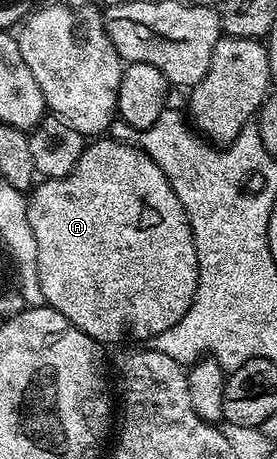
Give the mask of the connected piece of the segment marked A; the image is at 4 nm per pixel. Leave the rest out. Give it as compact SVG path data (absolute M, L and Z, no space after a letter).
M112 137L94 138L79 157L75 169L71 169L71 173L67 173L67 177L62 179L42 178L32 188L27 202L29 204L27 221L31 225L31 233L35 233L39 289L43 289L45 303L59 313L63 313L63 317L67 317L67 321L71 321L71 325L75 325L83 333L87 333L87 337L91 337L102 345L121 343L124 339L134 339L137 342L134 344L141 345L144 344L141 343L144 339L152 341L157 335L167 332L167 329L183 318L187 309L193 304L199 281L199 257L195 249L189 218L179 197L175 197L175 189L171 189L163 169L159 169L159 165L155 165L155 161L151 161L151 157L140 147L133 143L123 143L120 139Z

